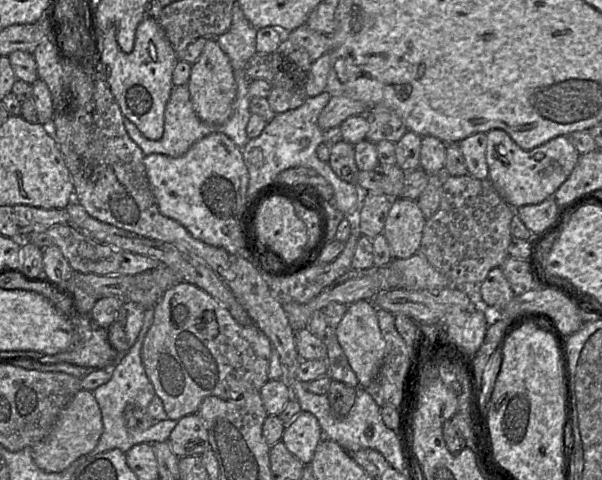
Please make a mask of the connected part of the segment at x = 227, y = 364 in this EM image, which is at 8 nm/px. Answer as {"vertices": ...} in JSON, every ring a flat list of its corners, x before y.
{"vertices":[[181,282,168,289,154,306,154,317,143,342,141,360,168,418,178,421,197,413,208,396,232,400,245,392,259,392,269,380,271,350,268,337,254,323,247,326,239,324,217,299,193,284]]}

